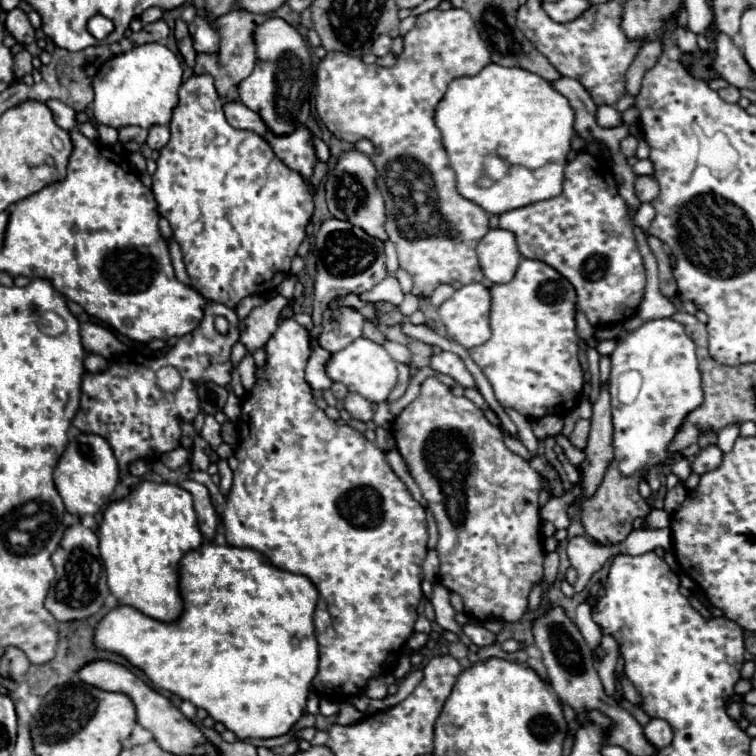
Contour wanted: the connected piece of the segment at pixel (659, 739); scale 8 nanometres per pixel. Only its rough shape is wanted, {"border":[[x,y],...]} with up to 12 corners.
{"border":[[650,719],[644,737],[656,747],[672,743],[672,727]]}

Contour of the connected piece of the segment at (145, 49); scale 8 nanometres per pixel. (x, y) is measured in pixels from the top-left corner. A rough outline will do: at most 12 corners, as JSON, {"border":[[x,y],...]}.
{"border":[[160,43],[108,59],[94,119],[168,125],[182,65]]}

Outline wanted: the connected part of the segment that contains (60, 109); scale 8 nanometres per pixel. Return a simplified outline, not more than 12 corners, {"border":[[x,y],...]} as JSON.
{"border":[[48,101],[58,127],[72,131],[76,111],[60,101]]}

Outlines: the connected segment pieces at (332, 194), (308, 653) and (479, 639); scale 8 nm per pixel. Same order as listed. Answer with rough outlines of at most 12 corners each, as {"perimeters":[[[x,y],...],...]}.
{"perimeters":[[[344,151],[326,179],[326,205],[386,241],[372,159]],[[180,559],[184,609],[94,629],[238,739],[288,733],[318,671],[312,581]],[[482,623],[462,627],[474,645],[490,645],[496,639]]]}

